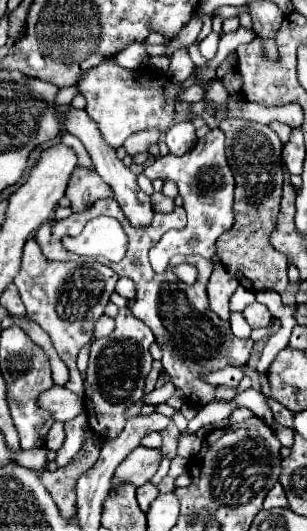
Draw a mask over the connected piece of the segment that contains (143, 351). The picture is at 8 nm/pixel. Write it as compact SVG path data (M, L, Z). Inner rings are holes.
M121 308L115 322L117 326L109 338L93 342L85 378L85 406L89 426L103 438L115 438L123 430L123 412L129 404L141 400L143 382L153 364L149 354L149 346L155 342L153 332L141 320L137 320L129 308Z

